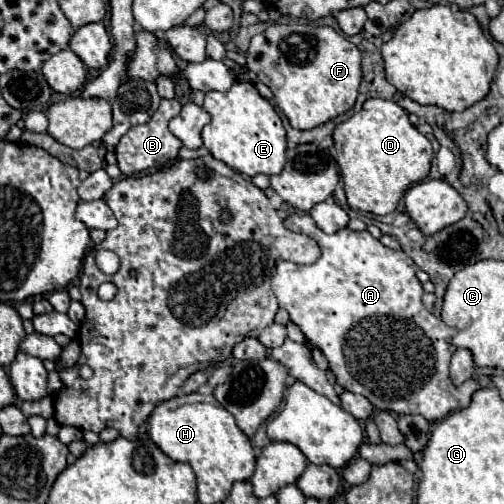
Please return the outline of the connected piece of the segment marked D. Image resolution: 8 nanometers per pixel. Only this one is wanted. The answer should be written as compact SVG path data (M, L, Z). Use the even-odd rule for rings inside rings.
M367 99L361 111L335 127L333 141L347 203L355 211L375 215L391 213L405 191L413 183L423 181L431 169L433 147L429 139L411 125L407 111L389 99Z

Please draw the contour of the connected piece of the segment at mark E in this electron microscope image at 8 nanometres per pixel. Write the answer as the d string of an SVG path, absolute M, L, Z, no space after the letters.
M237 81L227 91L207 91L203 107L211 115L211 123L203 127L203 145L215 159L227 163L247 177L257 173L281 173L287 151L285 129L275 107L269 103L269 99L259 95L253 83Z

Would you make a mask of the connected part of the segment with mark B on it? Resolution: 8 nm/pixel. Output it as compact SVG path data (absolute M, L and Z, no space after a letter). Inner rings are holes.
M161 99L159 109L151 115L151 119L143 125L131 127L119 141L119 145L115 147L115 155L117 155L117 165L121 169L123 175L133 175L133 173L141 173L153 167L163 167L165 163L171 163L177 159L179 149L183 147L183 143L169 131L167 123L181 111L179 101L175 99Z

